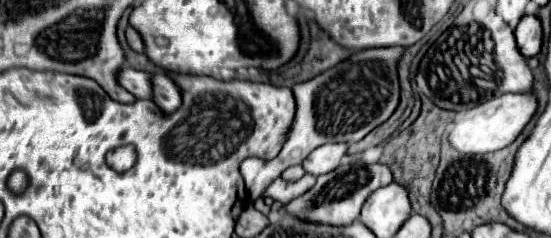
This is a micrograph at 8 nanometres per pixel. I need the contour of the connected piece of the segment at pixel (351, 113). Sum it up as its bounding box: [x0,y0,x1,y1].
[240,48,404,201]

